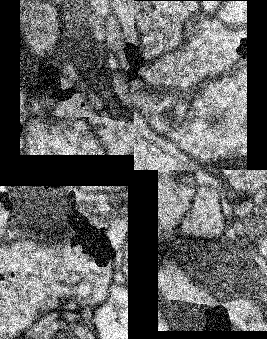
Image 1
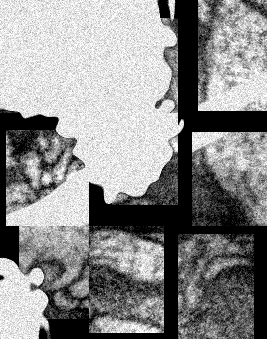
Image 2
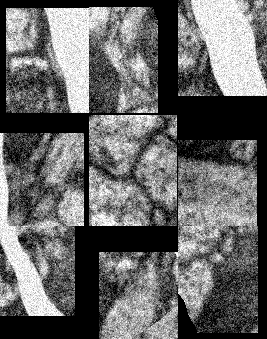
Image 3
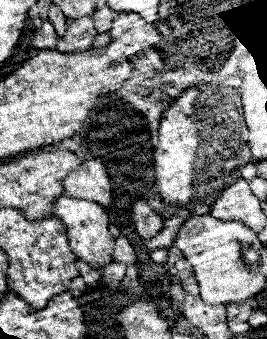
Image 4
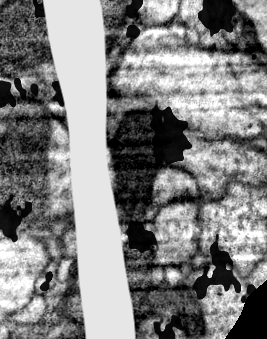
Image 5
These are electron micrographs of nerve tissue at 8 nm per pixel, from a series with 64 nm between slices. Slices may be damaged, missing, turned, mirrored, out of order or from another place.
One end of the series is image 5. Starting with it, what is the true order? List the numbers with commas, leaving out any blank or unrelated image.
5, 1, 4, 2, 3

